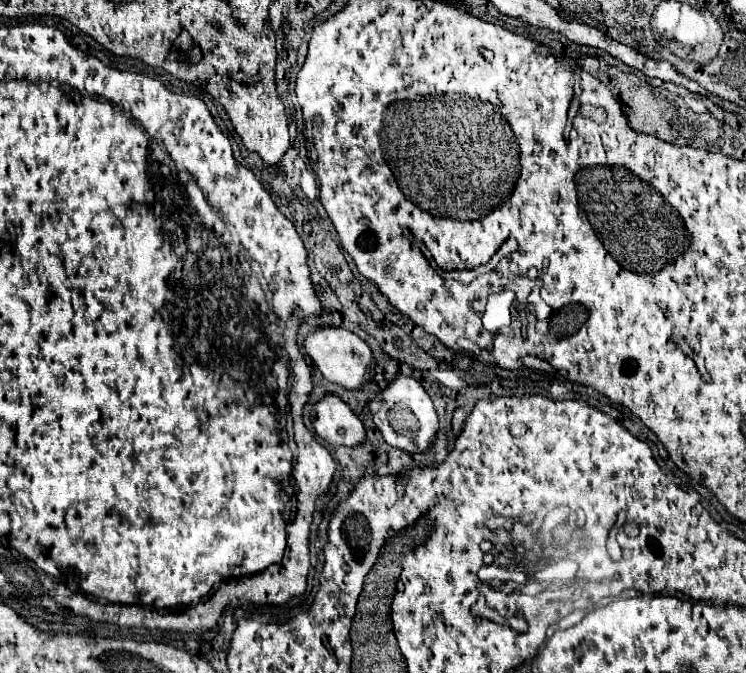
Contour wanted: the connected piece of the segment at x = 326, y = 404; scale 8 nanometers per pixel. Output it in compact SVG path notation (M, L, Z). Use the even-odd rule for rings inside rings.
M325 395L315 405L313 427L317 435L331 445L357 447L367 439L365 427L359 417L349 409L347 403L343 403L335 395Z

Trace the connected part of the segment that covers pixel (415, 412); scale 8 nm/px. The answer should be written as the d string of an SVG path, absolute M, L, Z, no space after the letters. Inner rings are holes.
M399 375L385 391L377 393L369 401L369 409L371 409L377 429L383 433L383 439L391 447L399 447L401 451L411 453L411 455L423 453L433 447L437 431L439 431L439 419L431 403L431 397L427 395L427 391L417 379Z

